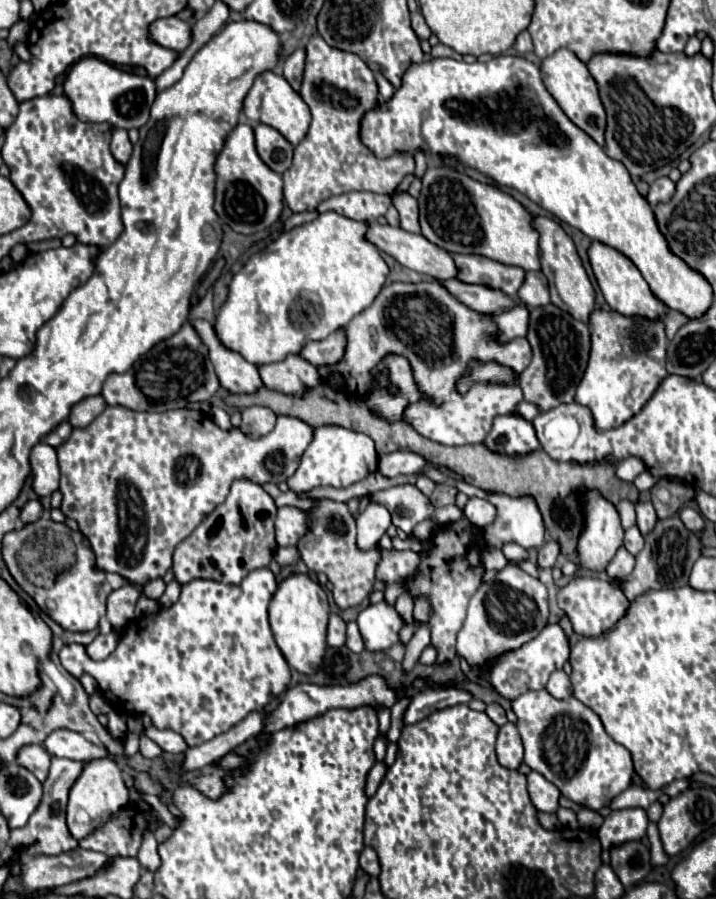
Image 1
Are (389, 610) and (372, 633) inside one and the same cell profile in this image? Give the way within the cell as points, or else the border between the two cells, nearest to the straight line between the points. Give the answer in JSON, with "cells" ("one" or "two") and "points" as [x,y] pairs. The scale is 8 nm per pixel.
{"cells":"one","points":[[378,620]]}

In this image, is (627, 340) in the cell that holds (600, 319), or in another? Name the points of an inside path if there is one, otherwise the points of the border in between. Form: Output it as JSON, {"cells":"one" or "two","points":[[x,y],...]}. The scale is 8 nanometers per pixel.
{"cells":"one","points":[[615,329]]}

